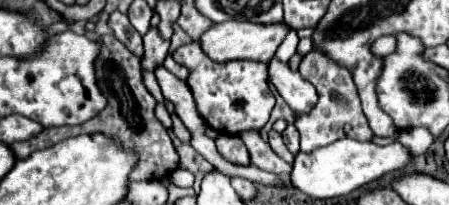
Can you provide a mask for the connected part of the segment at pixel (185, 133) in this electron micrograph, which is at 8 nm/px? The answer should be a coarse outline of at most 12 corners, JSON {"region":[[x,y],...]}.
{"region":[[176,115],[174,121],[174,135],[182,143],[192,141],[192,133]]}

